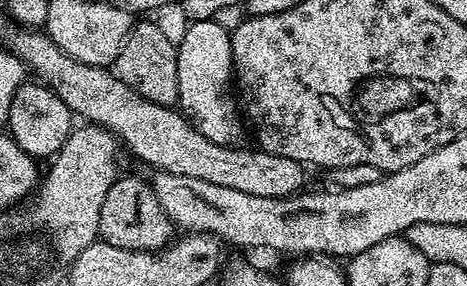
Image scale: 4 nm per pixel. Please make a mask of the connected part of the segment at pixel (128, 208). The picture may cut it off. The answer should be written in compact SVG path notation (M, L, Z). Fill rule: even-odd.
M119 176L104 197L100 211L99 238L116 248L133 251L158 251L169 246L174 237L174 226L155 195L153 186L138 177Z

